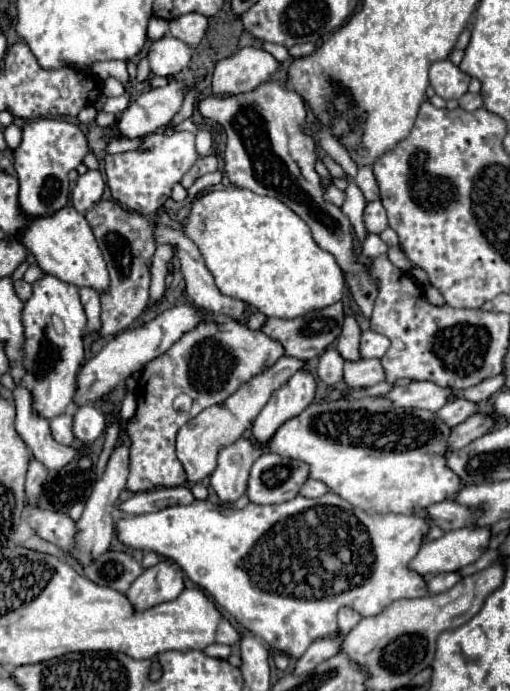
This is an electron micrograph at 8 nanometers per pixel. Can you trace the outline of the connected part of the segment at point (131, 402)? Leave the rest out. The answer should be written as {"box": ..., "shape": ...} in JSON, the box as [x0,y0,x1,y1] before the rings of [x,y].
{"box":[120,394,136,422],"shape":[[[126,394],[124,400],[122,400],[122,406],[120,406],[120,420],[122,420],[122,422],[128,422],[134,414],[136,414],[134,394]]]}

